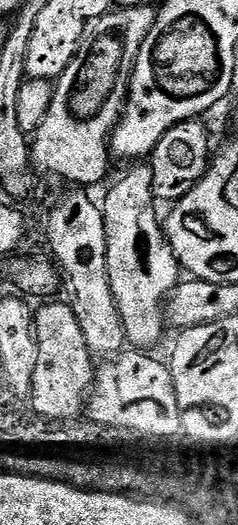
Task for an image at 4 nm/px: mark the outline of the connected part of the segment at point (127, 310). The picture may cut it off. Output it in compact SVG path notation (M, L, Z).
M138 162L102 200L107 238L107 274L122 318L125 339L137 349L151 348L166 329L164 301L182 276L179 260L158 220L151 165Z

